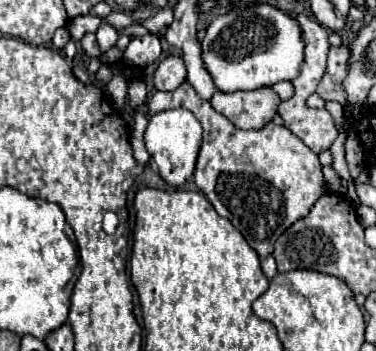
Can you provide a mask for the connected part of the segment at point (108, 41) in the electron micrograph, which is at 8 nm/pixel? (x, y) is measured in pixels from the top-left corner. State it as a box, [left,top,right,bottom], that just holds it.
[96,24,118,54]

